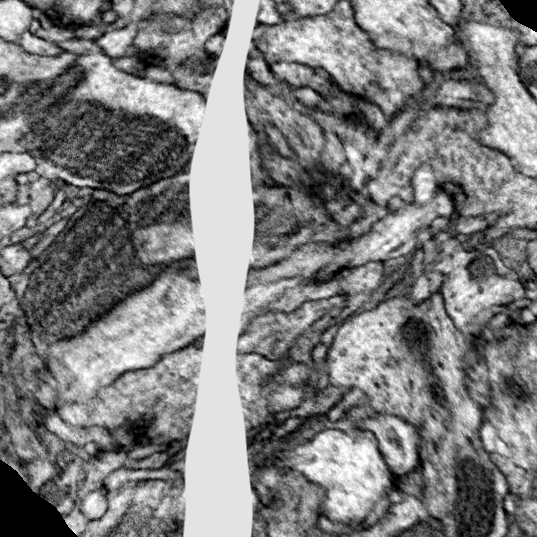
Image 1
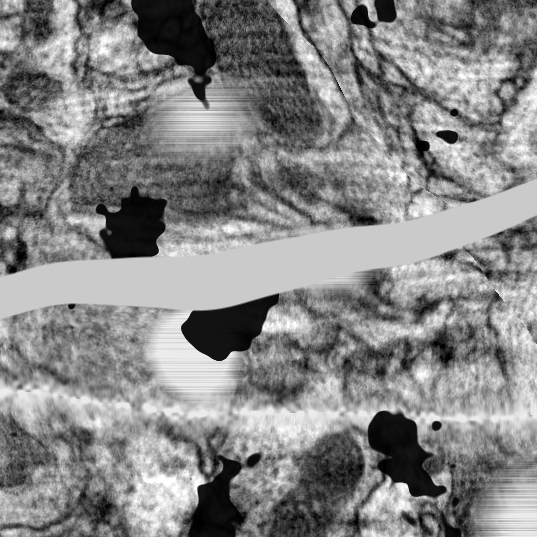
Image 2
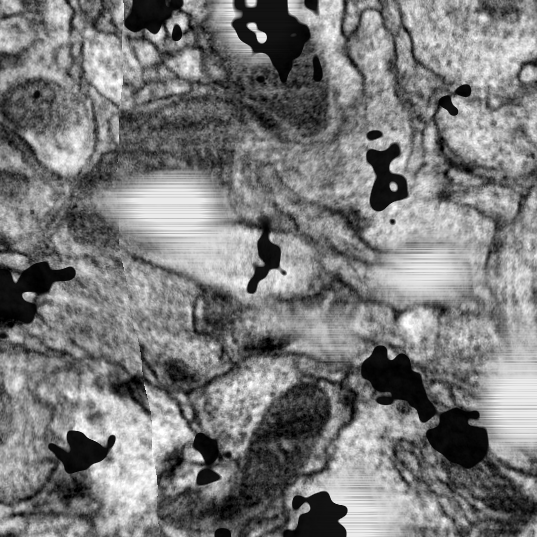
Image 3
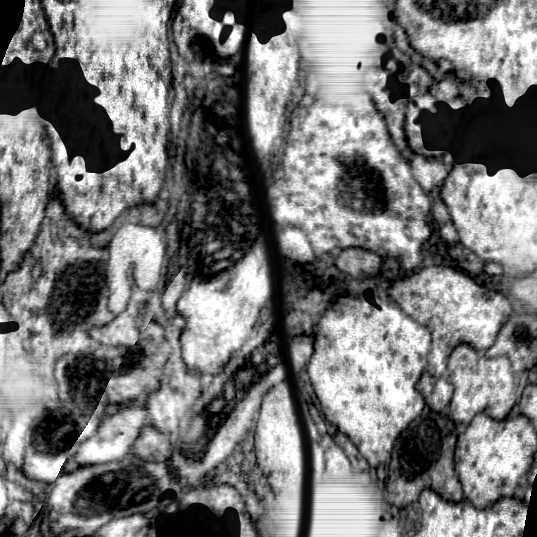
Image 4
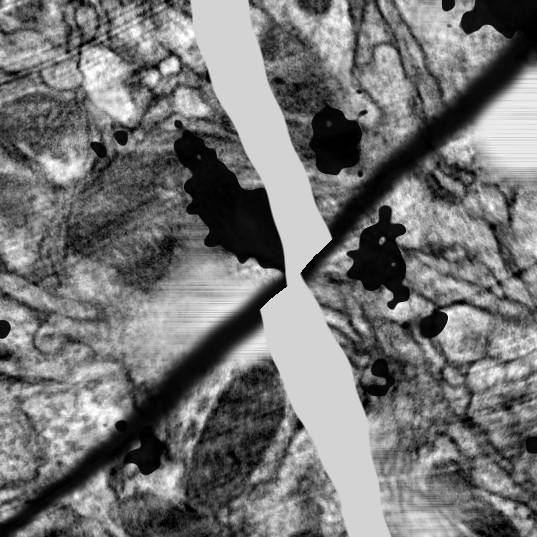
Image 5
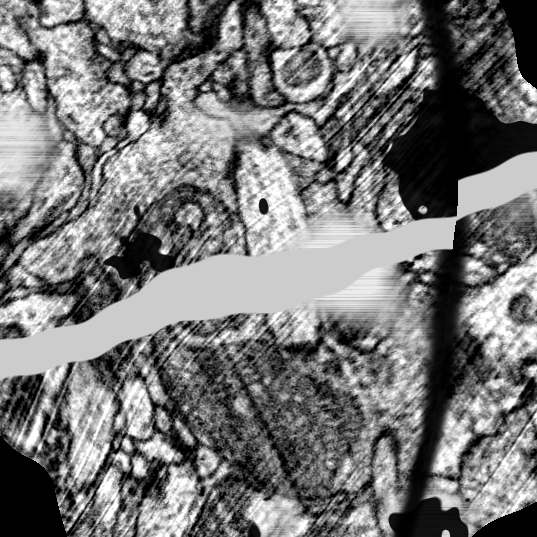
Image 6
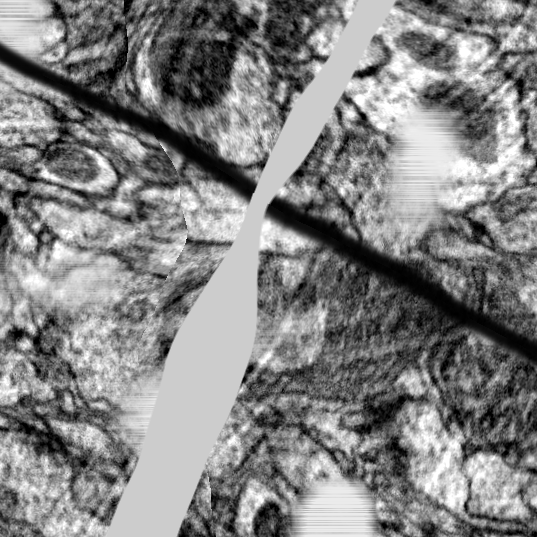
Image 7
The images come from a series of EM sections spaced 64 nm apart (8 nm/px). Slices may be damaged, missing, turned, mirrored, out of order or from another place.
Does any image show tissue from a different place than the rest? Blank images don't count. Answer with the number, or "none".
4

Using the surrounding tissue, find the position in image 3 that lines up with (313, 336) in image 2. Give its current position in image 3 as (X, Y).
(298, 283)

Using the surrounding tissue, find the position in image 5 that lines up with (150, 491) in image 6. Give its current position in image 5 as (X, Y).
(135, 78)

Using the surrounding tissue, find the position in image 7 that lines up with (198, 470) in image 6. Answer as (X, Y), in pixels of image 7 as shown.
(422, 398)

